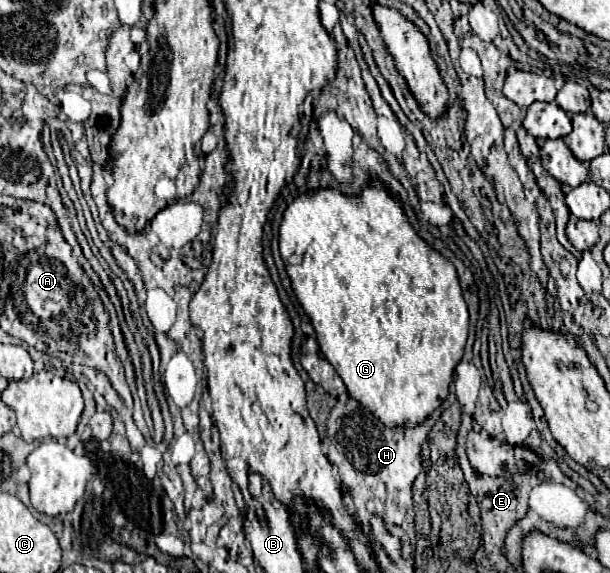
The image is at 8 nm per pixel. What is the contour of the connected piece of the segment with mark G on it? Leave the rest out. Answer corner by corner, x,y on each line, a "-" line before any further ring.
371,182
363,190
363,194
355,198
345,196
337,190
317,190
317,192
309,192
295,198
283,214
283,222
279,228
279,250
285,262
287,274
291,278
295,296
301,302
305,314
311,318
311,324
317,332
317,342
321,346
321,352
337,370
337,374
343,378
349,396
355,398
363,408
367,408
375,418
379,418
387,428
407,428
407,426
415,428
423,424
423,420
427,420
427,416
435,408
439,408
441,402
447,398
455,366
459,364
465,350
465,342
467,342
469,314
461,294
455,266
415,234
407,216
403,214
401,204
383,188
381,182

